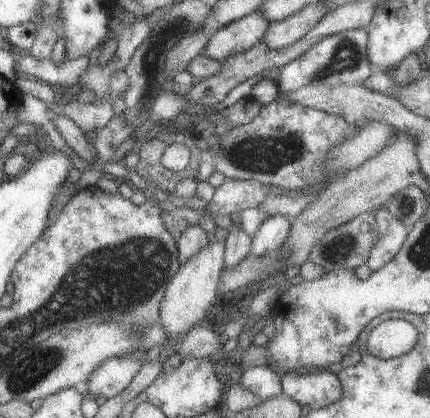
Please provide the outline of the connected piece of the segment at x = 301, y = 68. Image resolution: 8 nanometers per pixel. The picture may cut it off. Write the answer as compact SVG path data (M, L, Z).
M367 29L341 31L341 33L335 33L335 35L321 39L319 43L309 47L303 55L299 55L297 59L289 61L283 69L279 69L279 77L275 79L277 91L281 95L287 95L287 93L293 93L295 89L305 87L309 83L327 85L327 87L337 87L337 85L357 87L357 85L363 85L369 79L369 75L373 73L373 67L367 59L367 41L369 41Z

